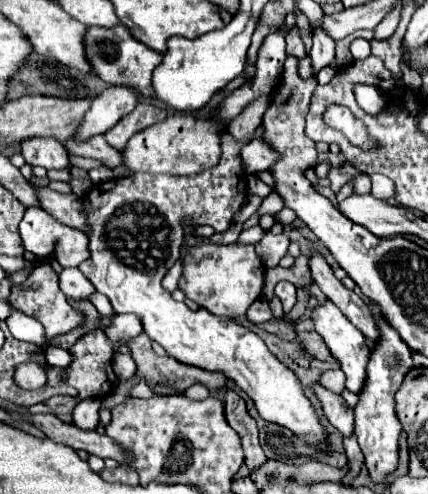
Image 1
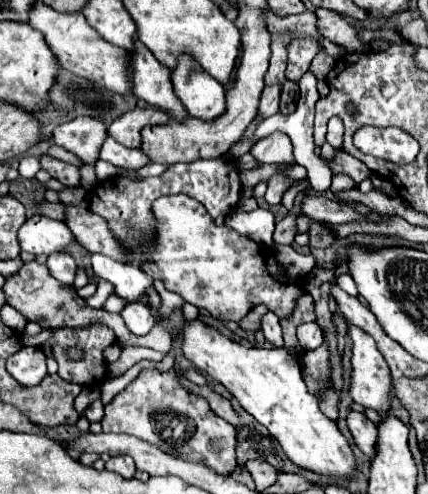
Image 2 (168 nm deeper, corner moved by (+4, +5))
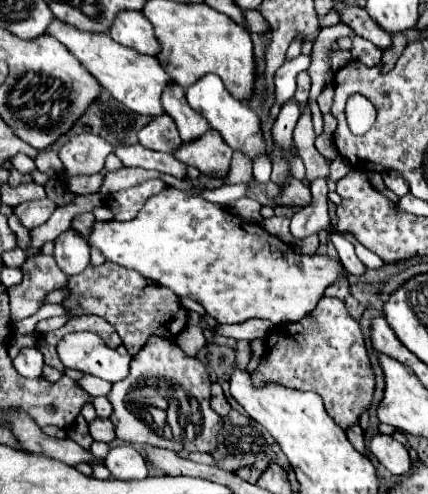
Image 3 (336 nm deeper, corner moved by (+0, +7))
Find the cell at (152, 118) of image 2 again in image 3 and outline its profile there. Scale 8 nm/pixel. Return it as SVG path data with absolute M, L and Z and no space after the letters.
M169 115L157 117L147 127L143 127L139 131L139 143L147 149L165 153L173 153L175 149L179 149L179 145L183 145L177 127Z

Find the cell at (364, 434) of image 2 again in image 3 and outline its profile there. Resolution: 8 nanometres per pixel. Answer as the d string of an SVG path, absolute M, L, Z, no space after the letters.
M379 433L379 435L371 437L369 451L397 477L405 477L411 471L409 453L405 451L405 447L401 443L397 443L389 435Z

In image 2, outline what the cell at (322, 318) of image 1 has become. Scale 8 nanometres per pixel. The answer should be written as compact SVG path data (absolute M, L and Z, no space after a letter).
M347 323L347 335L353 341L353 349L351 349L351 377L349 377L349 395L355 403L359 403L361 407L369 407L375 409L379 413L389 411L391 409L391 373L387 367L387 361L383 359L383 355L379 355L375 341L361 331L357 325Z

